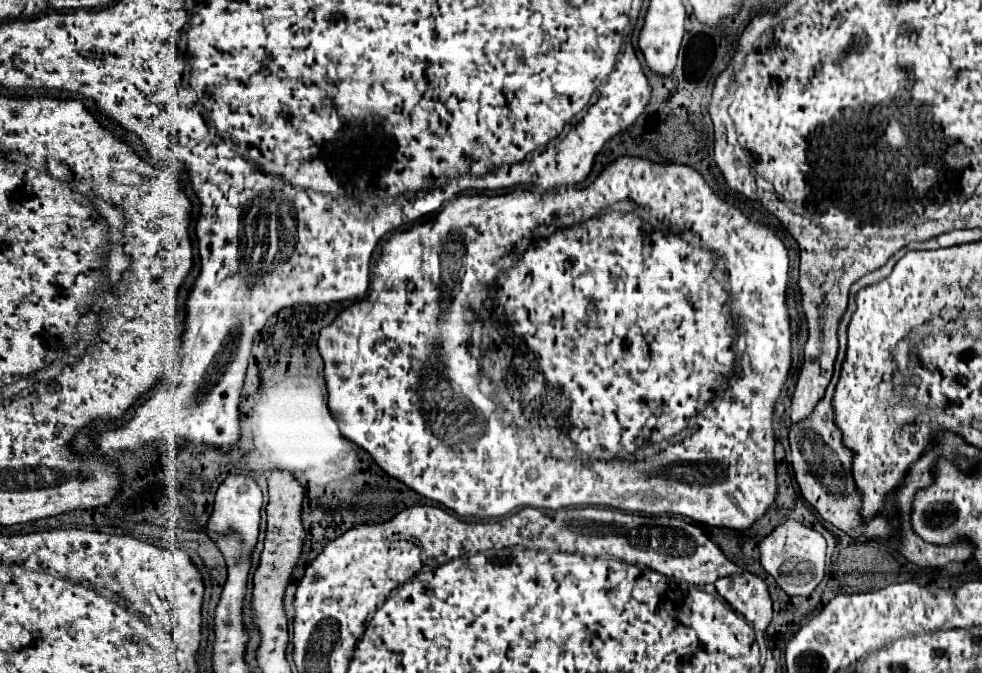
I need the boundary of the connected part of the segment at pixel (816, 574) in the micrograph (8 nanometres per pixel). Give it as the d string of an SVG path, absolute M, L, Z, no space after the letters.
M796 519L786 521L794 521L788 525L792 529L774 529L768 539L758 543L760 563L788 595L810 595L826 573L826 539Z

